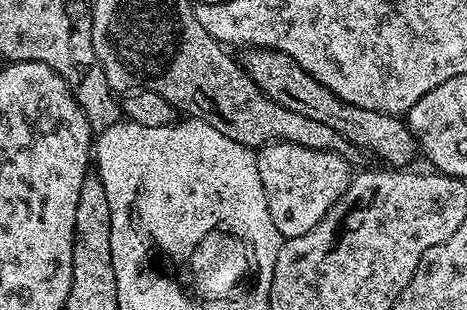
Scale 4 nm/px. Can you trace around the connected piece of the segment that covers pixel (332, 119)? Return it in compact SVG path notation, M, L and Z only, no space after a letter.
M250 47L244 52L243 66L245 72L283 109L291 109L294 113L303 113L303 117L311 117L322 125L327 125L339 133L351 145L355 145L358 152L370 151L382 159L382 164L393 169L405 169L410 166L413 158L418 158L419 148L417 139L409 129L409 124L404 118L396 115L385 115L382 111L363 109L359 105L351 105L343 101L327 85L315 81L311 73L307 73L297 64L290 55L284 51L271 51L267 47Z

